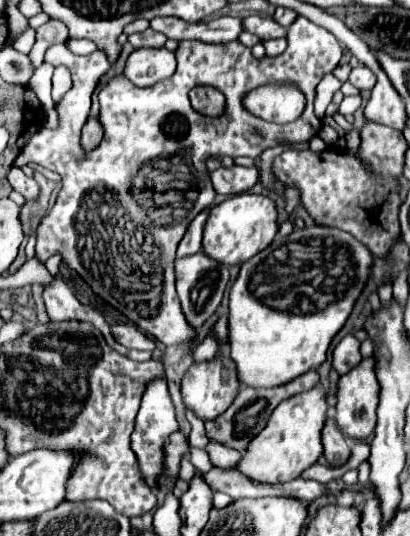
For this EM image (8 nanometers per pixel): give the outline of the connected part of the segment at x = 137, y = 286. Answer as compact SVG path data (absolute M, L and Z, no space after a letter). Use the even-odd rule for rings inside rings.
M298 16L290 24L286 40L288 45L284 54L274 58L264 56L260 60L254 58L250 48L246 48L238 40L226 44L186 40L180 42L180 48L176 50L178 68L174 76L150 88L138 88L130 80L126 80L126 76L110 78L98 96L98 118L104 126L104 140L92 152L82 150L80 130L90 110L90 96L98 80L110 70L110 62L100 50L88 56L76 56L65 43L52 45L46 51L44 61L55 68L60 65L68 66L74 86L66 94L66 102L58 106L58 130L54 130L52 134L32 136L16 158L16 166L20 168L24 164L36 162L44 168L50 168L52 172L58 172L62 178L62 190L58 194L58 200L37 228L35 253L38 259L45 262L54 254L60 254L66 260L68 268L90 284L96 296L122 312L144 334L150 334L162 344L180 344L194 336L194 330L188 328L190 324L182 316L180 300L174 288L174 254L190 220L184 220L182 224L172 220L174 226L162 228L144 216L140 222L134 224L132 206L128 206L128 198L132 198L132 186L120 184L130 184L130 176L134 176L134 172L138 172L138 168L146 160L152 160L158 154L190 152L192 166L200 176L200 196L194 194L192 184L186 184L186 200L194 204L194 198L198 198L198 212L212 204L214 194L210 190L210 178L204 166L208 156L218 154L230 158L258 158L266 148L272 148L274 144L308 142L312 136L316 136L322 128L322 122L314 116L316 86L324 74L332 72L338 66L342 58L342 46L334 34L330 34L326 28L312 24L304 16ZM286 80L298 84L308 98L308 106L296 122L270 124L242 108L242 96L246 92L268 82ZM194 86L218 88L228 98L228 114L220 118L208 118L198 114L188 100L188 92Z

